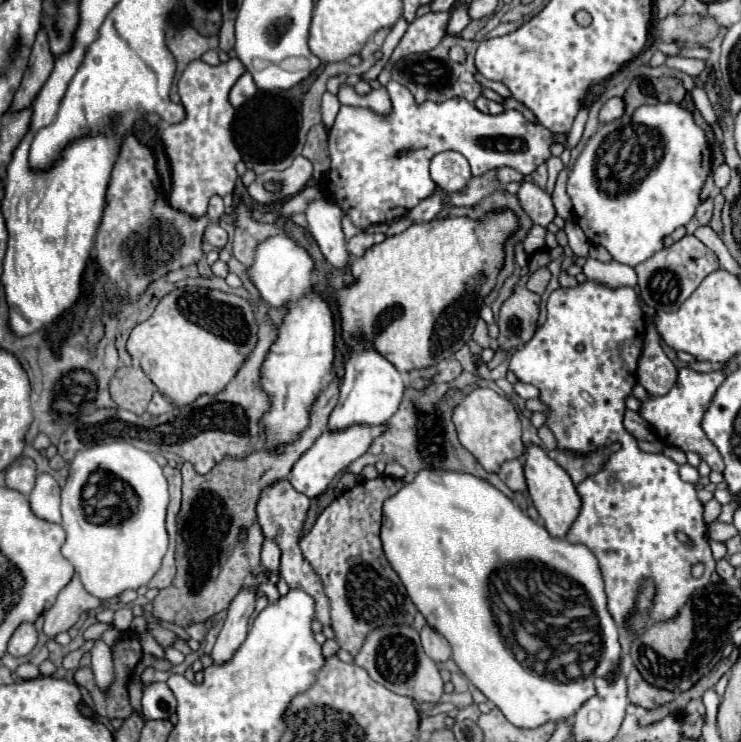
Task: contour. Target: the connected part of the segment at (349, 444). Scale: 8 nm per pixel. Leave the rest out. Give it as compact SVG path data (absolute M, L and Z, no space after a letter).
M353 424L353 428L345 428L345 432L329 432L329 430L325 430L315 440L315 444L293 466L293 470L291 470L293 488L307 494L309 498L319 496L321 492L325 492L325 488L331 484L331 480L337 474L341 474L351 462L355 462L359 456L363 456L369 450L373 440L377 436L381 436L381 432L385 432L385 428L389 428L389 424L377 424L377 426Z

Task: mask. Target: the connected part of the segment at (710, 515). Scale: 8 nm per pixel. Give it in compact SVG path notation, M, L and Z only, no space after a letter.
M711 499L704 505L704 520L705 522L714 522L721 513L721 504L716 499Z

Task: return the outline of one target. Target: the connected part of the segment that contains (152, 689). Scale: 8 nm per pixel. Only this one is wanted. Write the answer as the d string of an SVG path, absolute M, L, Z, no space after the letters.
M155 682L145 686L143 690L143 718L145 720L159 720L171 718L175 712L177 700L165 682Z

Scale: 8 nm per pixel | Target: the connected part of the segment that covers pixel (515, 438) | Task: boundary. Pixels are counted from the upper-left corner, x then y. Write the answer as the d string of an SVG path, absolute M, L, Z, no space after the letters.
M491 388L471 390L463 398L463 402L453 410L453 424L457 428L461 446L467 448L477 458L477 462L485 468L485 472L497 474L503 462L521 458L525 452L521 440L521 422L513 404L505 396L493 392Z

